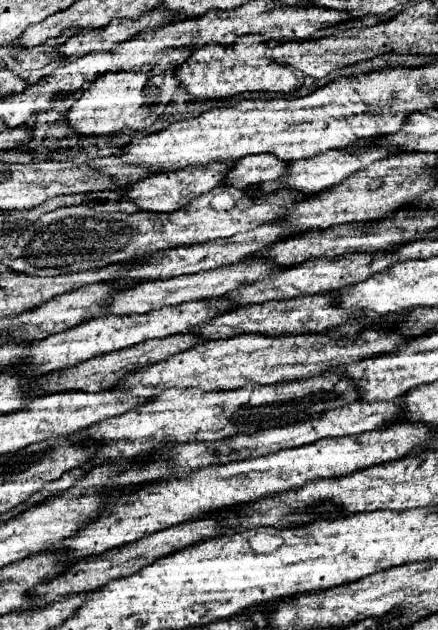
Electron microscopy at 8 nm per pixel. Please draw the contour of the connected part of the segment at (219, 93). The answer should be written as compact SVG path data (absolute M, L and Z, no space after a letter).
M244 35L228 47L220 47L220 43L208 43L196 49L190 59L176 69L176 77L182 81L188 93L208 99L226 99L244 92L281 94L297 90L300 83L292 69L277 65L271 58L270 65L263 65L268 56L266 41L260 39L260 35Z

